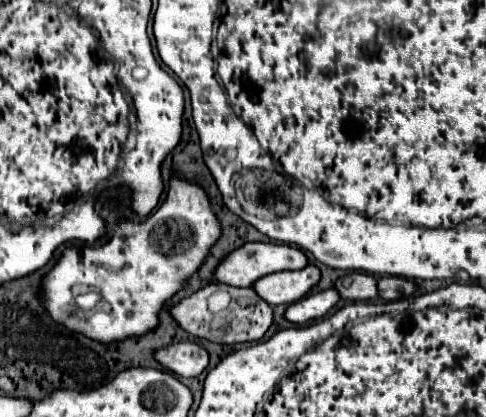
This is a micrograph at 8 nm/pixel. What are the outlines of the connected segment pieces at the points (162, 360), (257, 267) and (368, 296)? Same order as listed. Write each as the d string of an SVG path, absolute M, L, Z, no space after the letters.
M175 342L155 350L155 360L175 376L193 378L207 368L209 354L193 342Z
M251 242L245 244L243 248L237 248L235 252L229 252L219 266L215 268L215 276L213 282L223 282L229 286L243 286L249 288L253 286L261 276L273 274L273 272L281 272L281 270L299 270L307 266L307 256L293 246L287 244L271 244L271 242Z
M349 272L335 282L335 290L343 300L375 300L377 298L377 280L363 272Z

